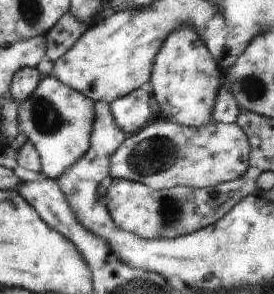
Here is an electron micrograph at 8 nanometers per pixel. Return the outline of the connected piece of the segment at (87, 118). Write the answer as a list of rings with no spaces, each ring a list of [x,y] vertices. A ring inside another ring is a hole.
[[[42,76],[34,94],[19,104],[19,133],[24,133],[28,141],[35,144],[42,157],[41,172],[50,179],[60,178],[60,175],[63,175],[87,153],[91,147],[91,132],[94,130],[94,123],[95,102],[88,99],[88,96],[80,93],[80,91],[68,87],[66,83],[62,83],[54,76]]]

